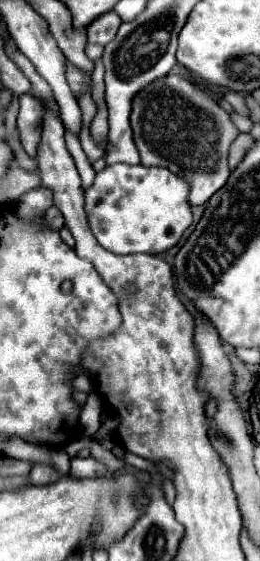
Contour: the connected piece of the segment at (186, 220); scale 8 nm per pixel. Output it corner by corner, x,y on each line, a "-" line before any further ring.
115,163
97,173
95,183
85,193
87,223
99,241
111,253
163,253
179,243
191,225
191,205
187,203
189,185
163,167
143,167

